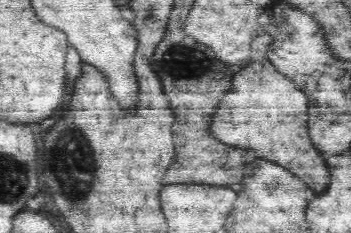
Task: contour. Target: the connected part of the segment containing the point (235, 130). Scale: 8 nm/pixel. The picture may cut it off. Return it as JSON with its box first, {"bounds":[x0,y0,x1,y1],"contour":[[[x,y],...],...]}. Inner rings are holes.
{"bounds":[211,59,330,191],"contour":[[[263,59],[261,63],[251,61],[245,69],[235,73],[227,97],[239,99],[239,93],[247,93],[245,105],[235,103],[237,107],[225,107],[225,101],[221,101],[223,105],[216,107],[211,115],[211,135],[221,143],[255,149],[261,157],[289,167],[305,181],[313,181],[309,187],[315,191],[323,191],[329,185],[330,175],[325,165],[325,156],[311,145],[307,135],[307,95],[299,91],[291,79],[281,75],[273,64],[269,65]],[[253,91],[261,91],[259,101],[253,99]]]}

